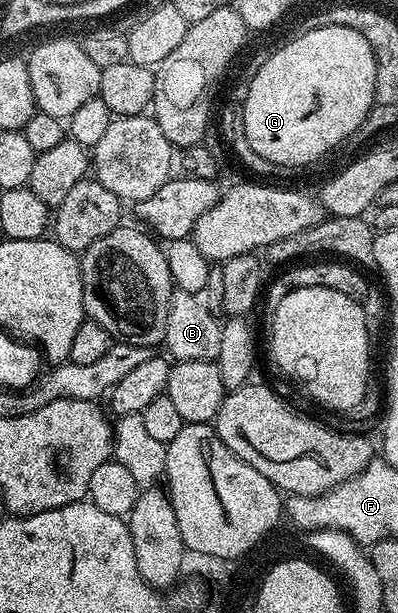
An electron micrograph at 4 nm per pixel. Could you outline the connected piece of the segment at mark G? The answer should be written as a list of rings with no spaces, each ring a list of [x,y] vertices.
[[[313,26],[302,32],[304,34],[299,34],[292,42],[285,43],[280,50],[275,48],[270,51],[265,64],[262,64],[260,70],[253,75],[252,82],[249,84],[248,96],[244,100],[245,136],[248,137],[253,152],[257,152],[257,156],[269,160],[272,167],[275,168],[279,168],[279,166],[307,166],[310,162],[317,161],[322,154],[329,153],[338,142],[345,141],[349,136],[351,138],[366,119],[371,107],[376,105],[375,77],[377,76],[377,68],[375,67],[375,57],[373,56],[373,48],[369,48],[369,40],[365,40],[365,36],[361,36],[361,32],[353,32],[353,28],[345,28],[344,26]]]

